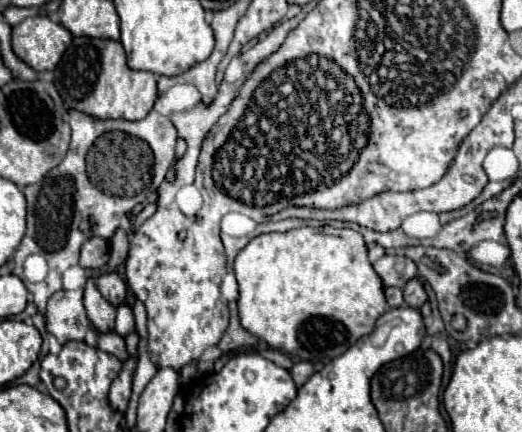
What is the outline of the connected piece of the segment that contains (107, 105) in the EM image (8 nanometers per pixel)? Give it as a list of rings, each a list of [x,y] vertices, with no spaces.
[[[75,37],[73,45],[65,51],[63,59],[59,61],[55,69],[55,87],[59,89],[59,95],[63,103],[69,109],[83,111],[91,117],[99,119],[127,119],[137,121],[147,117],[147,113],[153,109],[153,103],[157,99],[157,79],[149,71],[133,71],[127,67],[125,51],[119,41],[111,39],[91,39],[91,37]]]

